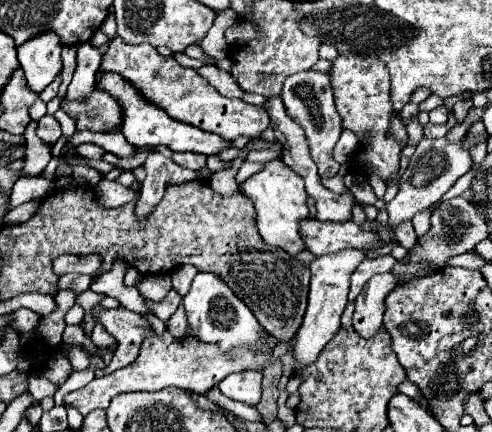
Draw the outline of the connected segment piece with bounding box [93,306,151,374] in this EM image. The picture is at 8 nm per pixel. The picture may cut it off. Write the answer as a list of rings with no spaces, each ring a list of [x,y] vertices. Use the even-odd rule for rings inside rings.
[[[99,306],[93,308],[93,318],[99,320],[105,326],[105,330],[119,342],[119,352],[113,354],[113,360],[109,368],[105,368],[105,372],[109,374],[133,364],[143,340],[151,334],[151,324],[147,322],[147,318],[125,308],[103,310]]]

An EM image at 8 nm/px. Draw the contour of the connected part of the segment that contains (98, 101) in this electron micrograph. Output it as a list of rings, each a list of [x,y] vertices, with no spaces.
[[[97,84],[93,86],[87,100],[67,100],[61,98],[61,108],[75,118],[77,130],[91,132],[119,132],[123,126],[123,108],[121,104]]]

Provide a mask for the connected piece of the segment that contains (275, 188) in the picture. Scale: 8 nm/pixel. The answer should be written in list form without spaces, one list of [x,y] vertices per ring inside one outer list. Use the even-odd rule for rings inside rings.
[[[281,160],[267,162],[265,170],[247,178],[247,182],[243,182],[241,190],[253,200],[253,206],[255,206],[255,212],[257,212],[257,216],[255,216],[257,230],[259,230],[259,236],[265,244],[283,248],[293,258],[299,252],[307,250],[305,242],[301,240],[301,234],[299,234],[301,220],[309,218],[309,208],[307,208],[307,202],[305,202],[307,192],[305,192],[303,180],[295,172],[291,172],[291,168],[283,166]]]

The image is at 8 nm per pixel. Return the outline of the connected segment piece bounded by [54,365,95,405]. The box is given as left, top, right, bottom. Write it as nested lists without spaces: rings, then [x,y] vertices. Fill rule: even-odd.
[[[90,365],[89,369],[82,372],[73,371],[68,379],[59,386],[54,394],[56,405],[63,405],[63,398],[70,392],[78,390],[95,378],[95,368]]]

